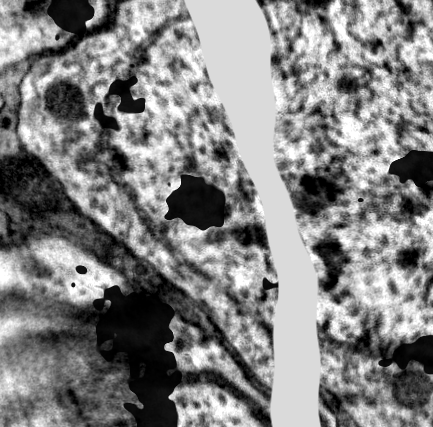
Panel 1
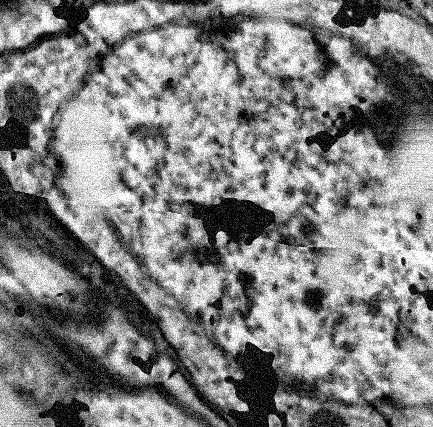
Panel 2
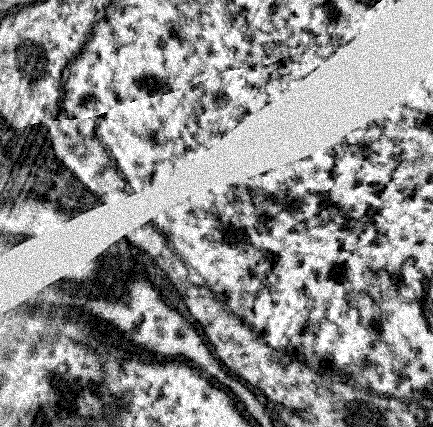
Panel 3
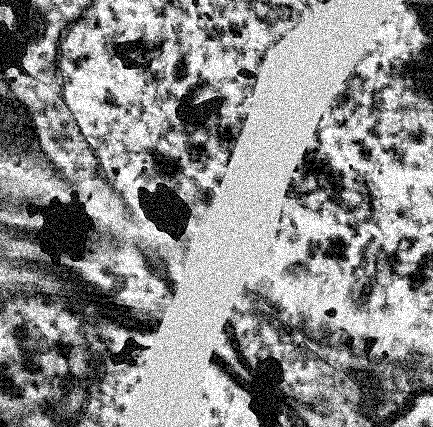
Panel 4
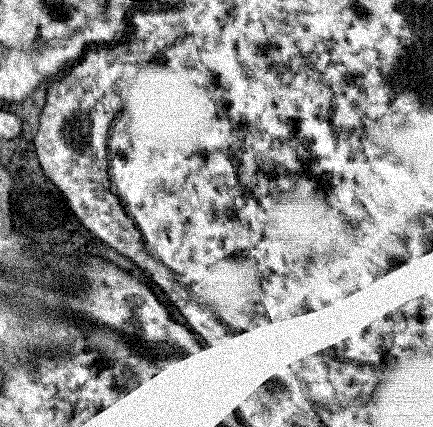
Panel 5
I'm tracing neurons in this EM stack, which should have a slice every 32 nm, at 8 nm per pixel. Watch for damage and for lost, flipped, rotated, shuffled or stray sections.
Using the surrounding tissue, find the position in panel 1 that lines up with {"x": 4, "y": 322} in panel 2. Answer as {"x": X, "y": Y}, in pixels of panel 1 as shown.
{"x": 39, "y": 323}

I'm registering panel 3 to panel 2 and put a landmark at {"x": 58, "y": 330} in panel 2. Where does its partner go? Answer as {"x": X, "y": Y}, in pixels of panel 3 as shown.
{"x": 88, "y": 311}

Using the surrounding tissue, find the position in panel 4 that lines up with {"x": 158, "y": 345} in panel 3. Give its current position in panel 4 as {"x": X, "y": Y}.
{"x": 137, "y": 314}

